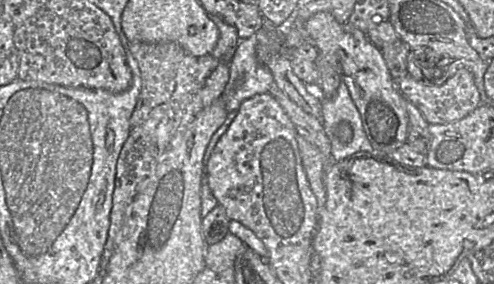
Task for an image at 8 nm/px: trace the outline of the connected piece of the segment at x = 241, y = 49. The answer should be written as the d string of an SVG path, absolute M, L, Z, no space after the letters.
M254 35L239 39L234 48L228 62L229 80L220 97L227 112L237 111L243 101L272 89L273 75L258 58L257 43Z

